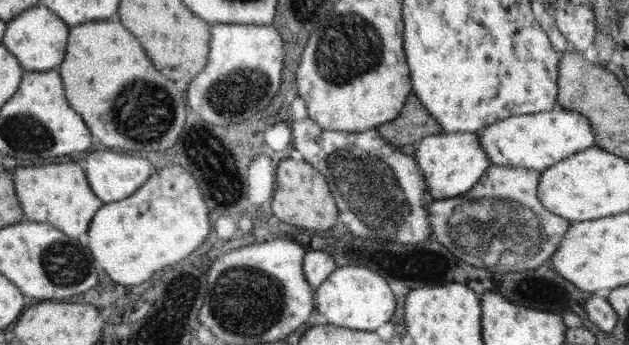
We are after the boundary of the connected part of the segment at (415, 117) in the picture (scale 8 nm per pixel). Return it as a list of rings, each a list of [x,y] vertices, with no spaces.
[[[410,92],[398,116],[390,122],[381,124],[378,131],[382,139],[394,148],[402,148],[406,144],[415,145],[426,136],[444,132],[438,121],[420,103],[420,99],[414,95],[414,92]]]

